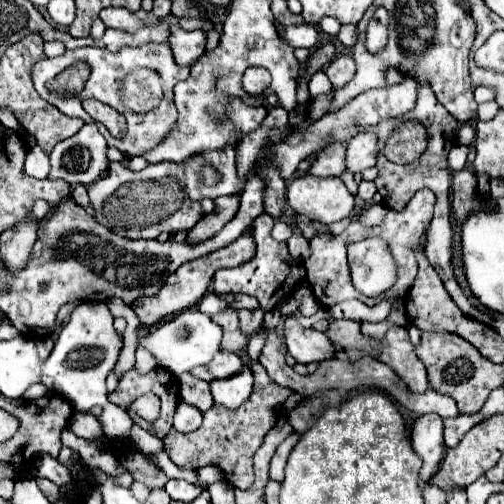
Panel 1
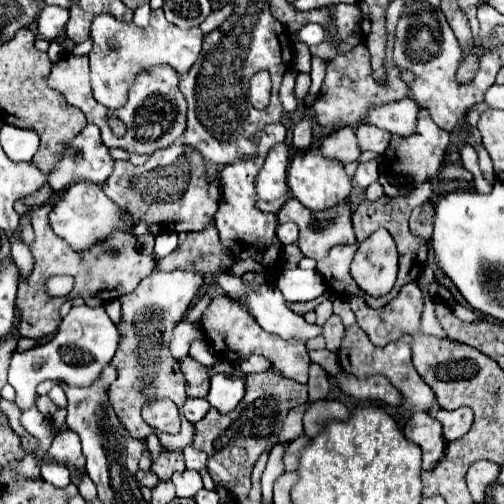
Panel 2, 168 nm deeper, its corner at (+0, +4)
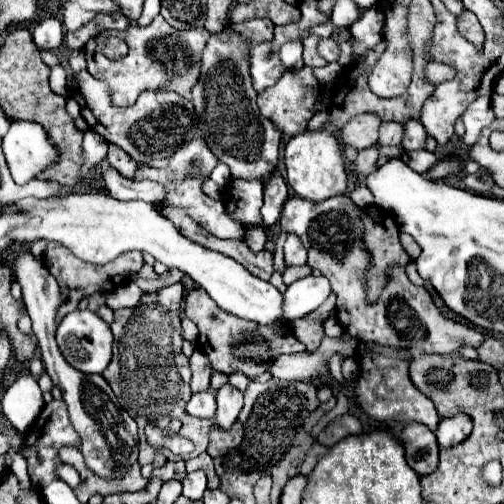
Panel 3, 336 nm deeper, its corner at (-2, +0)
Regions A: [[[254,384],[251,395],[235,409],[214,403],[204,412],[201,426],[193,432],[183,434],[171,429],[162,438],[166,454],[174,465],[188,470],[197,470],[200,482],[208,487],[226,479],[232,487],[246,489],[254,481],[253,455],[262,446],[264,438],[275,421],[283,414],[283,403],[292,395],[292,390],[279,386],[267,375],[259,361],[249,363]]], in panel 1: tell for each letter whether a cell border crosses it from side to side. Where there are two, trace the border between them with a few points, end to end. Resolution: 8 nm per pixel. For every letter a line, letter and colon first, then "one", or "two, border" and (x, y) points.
A: two, border (196, 469), (203, 465), (213, 464), (223, 473), (224, 478)

